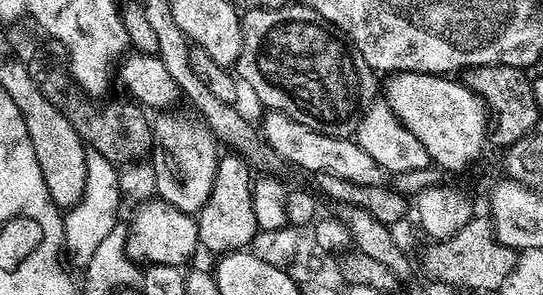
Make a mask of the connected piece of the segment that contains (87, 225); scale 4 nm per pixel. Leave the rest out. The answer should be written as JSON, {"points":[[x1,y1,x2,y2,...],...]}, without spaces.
{"points":[[88,151,84,196,79,204,68,209,63,216,63,247,72,269,86,270,89,266,97,245,109,235,109,230,113,230,115,224,120,223,119,204,121,197,116,165,110,164,101,154]]}

